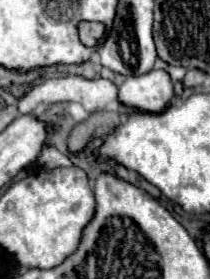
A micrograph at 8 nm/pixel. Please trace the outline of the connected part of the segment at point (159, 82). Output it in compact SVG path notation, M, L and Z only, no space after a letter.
M151 70L145 76L129 76L121 86L117 100L139 112L163 112L173 98L173 84L165 70Z

